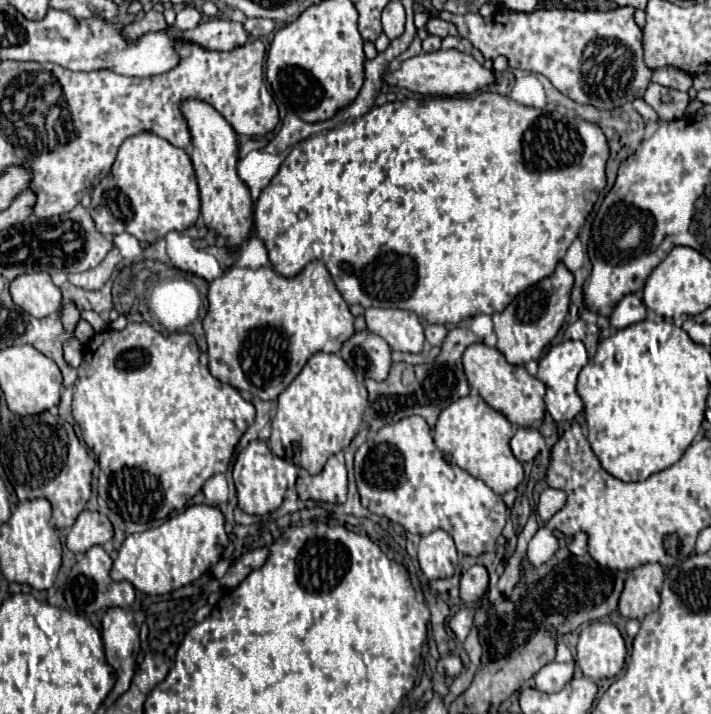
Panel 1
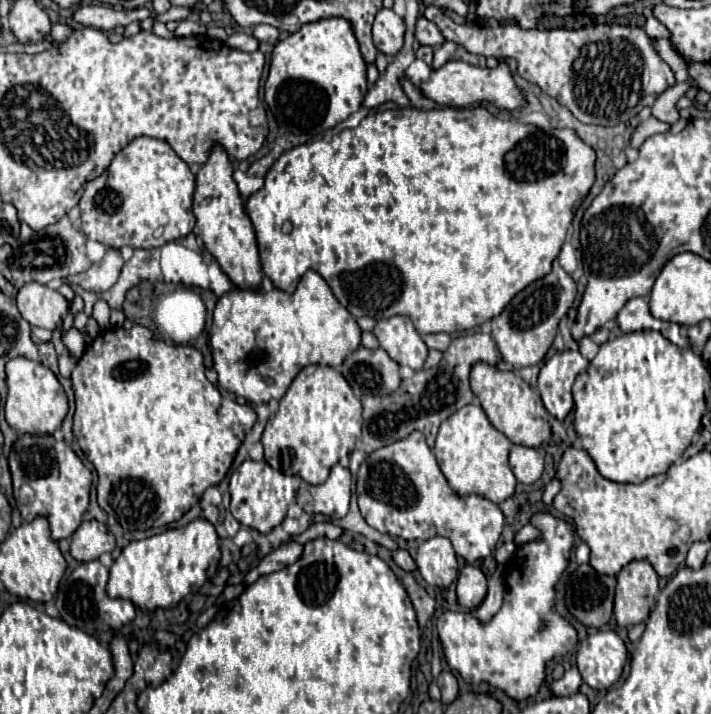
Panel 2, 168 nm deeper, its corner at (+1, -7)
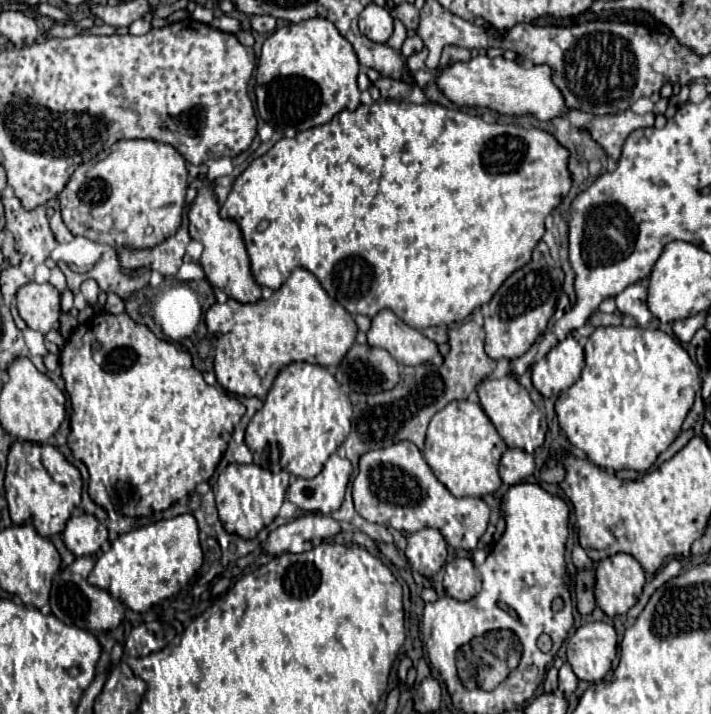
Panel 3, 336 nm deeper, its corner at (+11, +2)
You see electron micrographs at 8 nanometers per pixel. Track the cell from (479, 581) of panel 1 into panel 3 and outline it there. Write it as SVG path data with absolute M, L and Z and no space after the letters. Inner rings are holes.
M459 557L447 563L443 575L443 587L449 597L457 601L469 601L481 590L482 581L477 579L477 569L471 559Z

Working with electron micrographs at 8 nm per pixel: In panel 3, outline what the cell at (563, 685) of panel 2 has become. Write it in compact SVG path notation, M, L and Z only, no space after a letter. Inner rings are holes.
M563 663L563 667L559 669L559 689L565 693L565 695L571 695L575 689L577 689L577 675L573 673L571 665L569 663Z

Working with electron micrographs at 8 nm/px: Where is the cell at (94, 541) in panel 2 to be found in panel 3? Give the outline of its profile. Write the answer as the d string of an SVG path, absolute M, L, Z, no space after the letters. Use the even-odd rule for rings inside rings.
M93 515L71 517L65 525L63 541L75 557L95 555L107 541L107 527L101 525Z

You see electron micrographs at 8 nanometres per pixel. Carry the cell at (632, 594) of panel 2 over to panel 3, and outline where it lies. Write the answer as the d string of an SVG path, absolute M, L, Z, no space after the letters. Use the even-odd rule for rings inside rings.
M615 553L595 569L595 599L605 615L627 613L645 585L643 567L629 553Z

